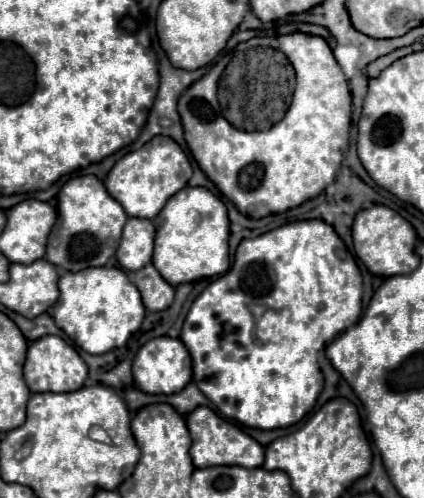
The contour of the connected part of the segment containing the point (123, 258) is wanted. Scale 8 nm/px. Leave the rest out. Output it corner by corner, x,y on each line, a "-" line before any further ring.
130,217
120,245
116,249
116,259
126,271
138,271
146,263
152,261
152,247
154,247
154,225
148,219

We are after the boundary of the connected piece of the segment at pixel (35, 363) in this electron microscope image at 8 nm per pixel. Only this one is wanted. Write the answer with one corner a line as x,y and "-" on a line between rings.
46,335
46,337
28,345
28,355
26,355
26,363
24,363
24,379
32,393
76,391
84,385
86,377
88,377
86,363
76,353
76,349
72,345
68,345
62,337

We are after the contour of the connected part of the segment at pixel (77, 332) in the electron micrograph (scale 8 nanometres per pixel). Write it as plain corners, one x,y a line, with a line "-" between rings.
88,267
86,271
66,273
58,281
58,289
60,289
60,299
50,309
50,315
54,317
56,325
86,353
102,355
112,349
118,349
142,325
146,309
142,307
142,299
138,295
138,289
130,283
130,279
118,267

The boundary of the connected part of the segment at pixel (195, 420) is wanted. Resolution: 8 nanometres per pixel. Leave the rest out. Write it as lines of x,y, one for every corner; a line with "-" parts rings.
198,407
186,415
186,425
192,437
190,457
194,467
212,467
212,465
240,465
240,467
262,467
264,447
244,433
238,425
226,421
210,407

